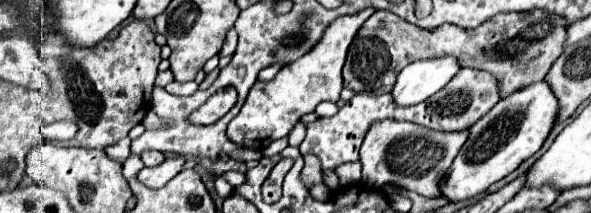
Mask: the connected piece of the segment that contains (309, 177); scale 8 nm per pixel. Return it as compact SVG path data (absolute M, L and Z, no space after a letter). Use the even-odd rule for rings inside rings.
M305 155L303 171L301 171L301 181L305 183L305 187L311 187L315 183L323 183L323 175L321 175L321 161L315 155Z

